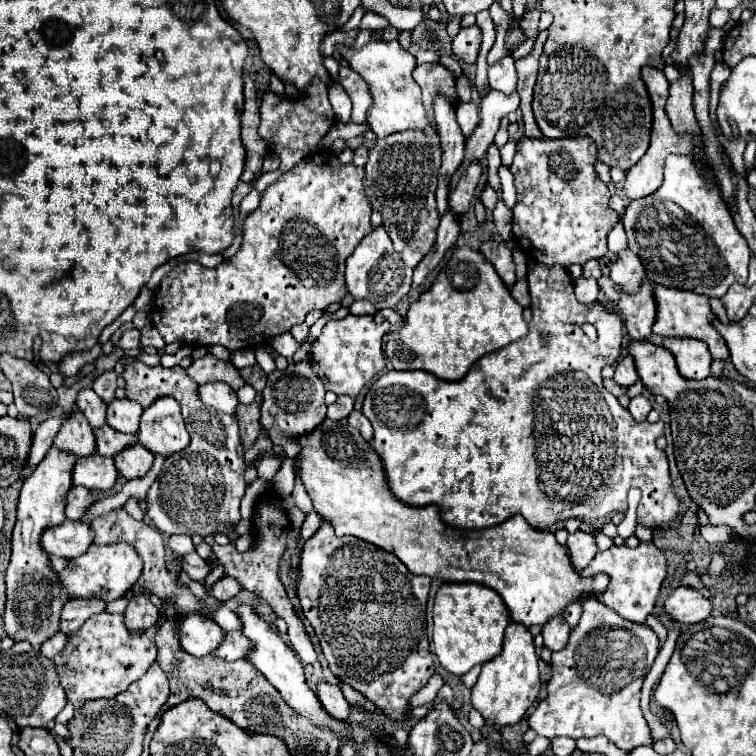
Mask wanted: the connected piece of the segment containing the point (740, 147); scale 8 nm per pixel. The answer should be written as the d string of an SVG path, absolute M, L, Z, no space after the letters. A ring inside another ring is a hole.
M743 138L723 143L735 171L745 177L747 176L747 171L744 165L743 154L746 144L747 142Z

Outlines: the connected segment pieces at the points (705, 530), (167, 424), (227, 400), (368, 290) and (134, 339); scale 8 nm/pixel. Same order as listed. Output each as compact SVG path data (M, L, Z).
M699 523L699 529L701 529L701 537L713 545L713 541L731 541L731 529L729 527L715 527L715 525L701 525Z
M159 397L159 401L143 409L139 443L165 457L189 445L189 431L185 429L179 403L173 397Z
M215 381L215 383L199 385L197 391L199 391L199 397L205 405L213 405L217 411L235 415L235 407L239 401L237 401L237 393L229 385Z
M385 227L375 229L361 241L361 245L357 245L357 249L349 255L345 269L345 283L353 299L367 299L377 309L395 307L403 297L407 297L411 291L411 277L413 269L405 267L401 257L397 257L397 251L393 249Z
M125 331L125 333L121 335L121 339L117 341L115 347L123 349L123 351L133 349L133 347L139 347L139 331Z

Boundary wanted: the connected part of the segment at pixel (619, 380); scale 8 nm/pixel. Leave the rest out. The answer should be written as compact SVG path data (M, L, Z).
M627 355L625 359L621 359L621 361L617 363L617 367L615 367L615 377L613 377L613 379L615 379L615 383L621 385L621 387L631 387L631 385L639 379L631 355Z

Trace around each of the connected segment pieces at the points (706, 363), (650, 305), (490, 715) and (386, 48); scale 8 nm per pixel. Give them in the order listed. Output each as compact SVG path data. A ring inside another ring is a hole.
M651 335L649 341L673 353L681 377L701 381L711 375L711 355L703 341L685 339L685 337L683 339L681 337L661 337L661 335Z
M599 277L597 279L599 289L603 295L613 303L613 307L623 315L625 327L631 339L643 341L651 335L651 327L657 319L657 303L653 297L653 287L649 281L641 285L641 291L637 295L629 295L621 291L619 285L611 281L611 277Z
M509 623L505 633L503 651L493 659L487 661L479 673L477 683L471 689L471 703L483 715L487 725L515 725L523 719L525 711L533 705L541 689L539 671L537 671L537 655L533 645L533 635L521 623Z
M369 41L361 49L337 45L335 49L349 63L349 67L355 73L359 73L361 79L365 79L369 87L373 105L369 109L367 123L377 137L387 137L397 131L427 127L427 113L421 105L421 89L411 77L411 71L415 69L415 57L407 49L403 49L397 41Z

